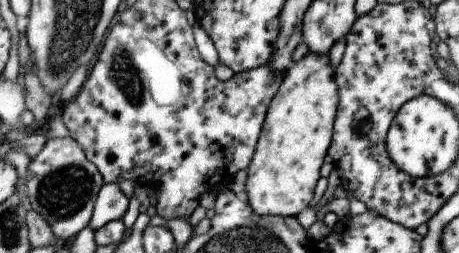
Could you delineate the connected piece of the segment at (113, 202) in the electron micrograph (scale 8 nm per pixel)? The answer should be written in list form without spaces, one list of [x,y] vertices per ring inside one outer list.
[[[104,183],[97,195],[89,226],[96,231],[105,223],[121,220],[128,206],[129,198],[122,192],[119,183]]]

